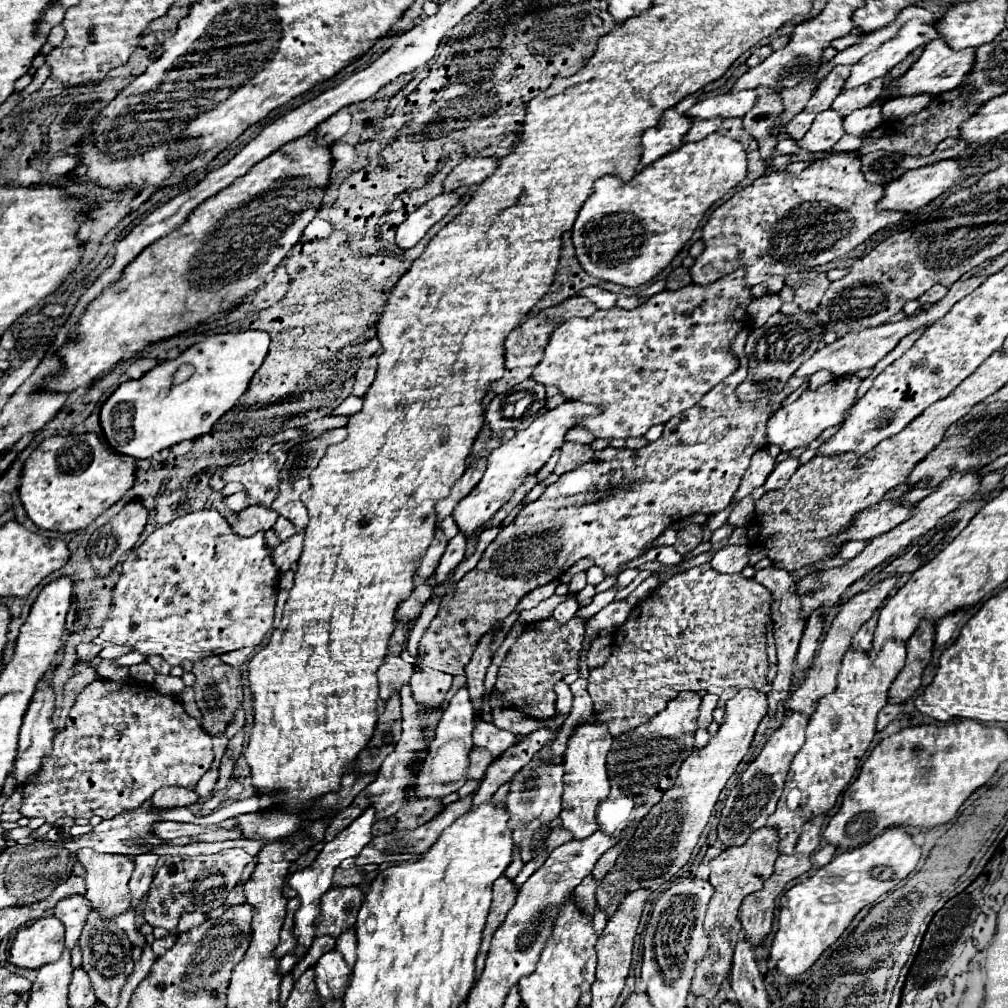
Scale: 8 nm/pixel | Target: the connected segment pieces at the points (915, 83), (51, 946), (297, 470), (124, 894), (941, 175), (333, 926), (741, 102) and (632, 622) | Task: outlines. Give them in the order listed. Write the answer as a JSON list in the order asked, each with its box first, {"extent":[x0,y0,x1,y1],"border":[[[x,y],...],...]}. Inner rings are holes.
[{"extent":[884,40,974,96],"border":[[[932,40],[926,44],[922,56],[912,64],[912,68],[896,78],[896,80],[890,80],[886,86],[884,86],[884,92],[892,96],[914,96],[914,94],[930,94],[930,96],[938,96],[938,94],[944,94],[944,92],[950,92],[954,90],[956,86],[962,84],[964,76],[972,70],[972,64],[974,64],[974,48],[966,48],[966,50],[952,50],[944,40]]]},{"extent":[10,916,64,968],"border":[[[42,916],[34,920],[30,926],[20,928],[12,938],[10,938],[10,962],[22,968],[40,968],[42,964],[54,962],[60,958],[60,952],[64,948],[64,924],[56,916]]]},{"extent":[272,428,346,530],"border":[[[290,428],[290,430],[282,432],[282,436],[284,436],[282,442],[290,442],[292,446],[288,450],[288,460],[284,464],[284,472],[280,472],[280,488],[278,488],[276,500],[272,502],[272,510],[276,510],[280,516],[286,516],[288,520],[292,520],[296,530],[302,530],[308,524],[308,514],[306,514],[306,508],[304,508],[304,504],[300,500],[300,494],[310,488],[310,472],[318,466],[318,462],[324,456],[326,448],[332,446],[332,444],[338,444],[340,440],[344,440],[346,438],[346,430],[344,428],[332,428],[332,430],[322,432],[322,436],[314,436],[308,442],[300,440],[300,438],[306,436],[304,428]]]},{"extent":[78,850,134,920],"border":[[[80,850],[78,854],[80,864],[86,868],[86,898],[92,904],[92,912],[96,912],[102,920],[114,920],[118,914],[126,912],[130,908],[130,896],[128,896],[128,880],[132,876],[134,864],[130,856],[122,854],[98,854],[92,850]]]},{"extent":[880,160,964,212],"border":[[[940,160],[930,166],[908,170],[886,186],[880,208],[916,212],[928,202],[950,190],[964,176],[960,160]]]},{"extent":[316,886,364,938],"border":[[[360,886],[330,888],[320,902],[320,918],[316,920],[316,936],[329,935],[340,938],[342,932],[352,930],[356,922],[356,912],[364,900]]]},{"extent":[686,90,758,118],"border":[[[740,90],[740,92],[724,92],[712,98],[704,98],[694,104],[686,114],[692,118],[732,118],[744,116],[748,110],[754,108],[758,94],[754,90]]]},{"extent":[588,564,772,736],"border":[[[700,564],[686,572],[674,574],[668,582],[660,584],[650,596],[640,600],[624,626],[614,632],[614,648],[604,666],[592,668],[588,676],[588,694],[594,702],[594,716],[600,724],[608,726],[610,736],[620,736],[632,728],[646,724],[654,714],[664,710],[668,701],[679,692],[692,690],[700,696],[714,692],[718,706],[714,708],[714,722],[724,720],[724,704],[740,688],[760,688],[768,684],[768,656],[766,632],[772,618],[772,594],[744,574],[720,574],[710,564]]]}]

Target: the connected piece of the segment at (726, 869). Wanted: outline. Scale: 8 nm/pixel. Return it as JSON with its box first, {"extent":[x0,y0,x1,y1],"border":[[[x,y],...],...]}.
{"extent":[692,828,778,1000],"border":[[[760,828],[748,836],[748,840],[742,846],[732,846],[724,848],[718,858],[710,860],[710,882],[714,886],[714,896],[708,902],[708,912],[704,920],[704,928],[710,938],[710,946],[704,954],[704,958],[696,964],[694,978],[692,978],[692,992],[698,996],[704,996],[706,1000],[712,1000],[714,994],[718,992],[722,980],[730,972],[732,964],[732,952],[740,934],[740,918],[738,918],[738,908],[744,896],[758,892],[762,888],[762,882],[768,880],[774,872],[774,860],[778,856],[778,840],[776,828]]]}

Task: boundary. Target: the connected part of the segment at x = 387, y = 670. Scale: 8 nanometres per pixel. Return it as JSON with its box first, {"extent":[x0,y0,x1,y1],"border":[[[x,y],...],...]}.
{"extent":[378,656,412,698],"border":[[[390,656],[378,668],[378,682],[380,682],[380,698],[390,698],[392,692],[398,692],[402,684],[406,684],[412,676],[412,664],[400,660],[400,656]]]}

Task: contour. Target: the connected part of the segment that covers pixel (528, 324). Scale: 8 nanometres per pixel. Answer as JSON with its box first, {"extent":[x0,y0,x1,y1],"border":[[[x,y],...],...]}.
{"extent":[488,296,598,394],"border":[[[570,296],[570,298],[566,298],[564,302],[560,302],[560,304],[556,304],[556,306],[550,306],[550,308],[540,310],[538,314],[530,316],[524,324],[520,324],[518,328],[514,328],[514,330],[508,334],[506,342],[504,342],[504,350],[506,350],[506,362],[504,362],[504,364],[506,364],[506,372],[504,372],[504,376],[502,376],[500,380],[496,380],[496,382],[490,384],[488,392],[500,394],[500,392],[504,392],[504,390],[514,388],[514,386],[520,384],[522,380],[528,380],[532,374],[526,372],[526,370],[530,370],[532,364],[538,364],[538,362],[540,362],[540,358],[542,358],[542,354],[544,354],[544,346],[546,346],[552,330],[556,328],[556,324],[562,324],[562,322],[566,322],[566,320],[572,318],[572,316],[580,316],[580,318],[592,316],[596,310],[598,310],[598,308],[596,308],[586,296]]]}

